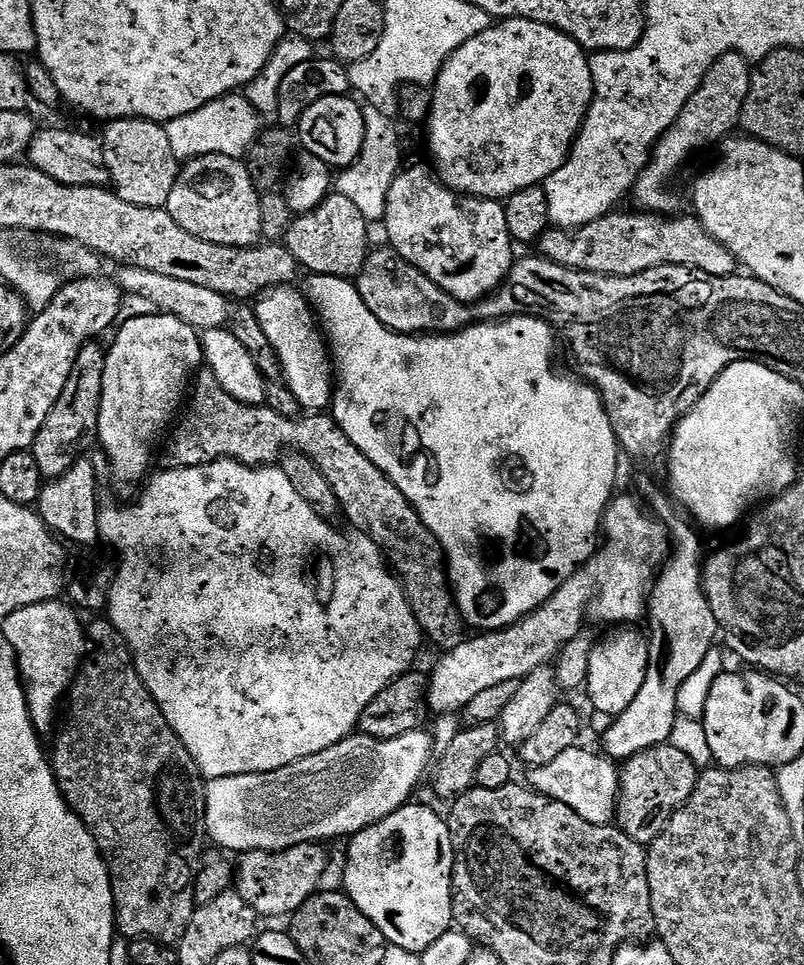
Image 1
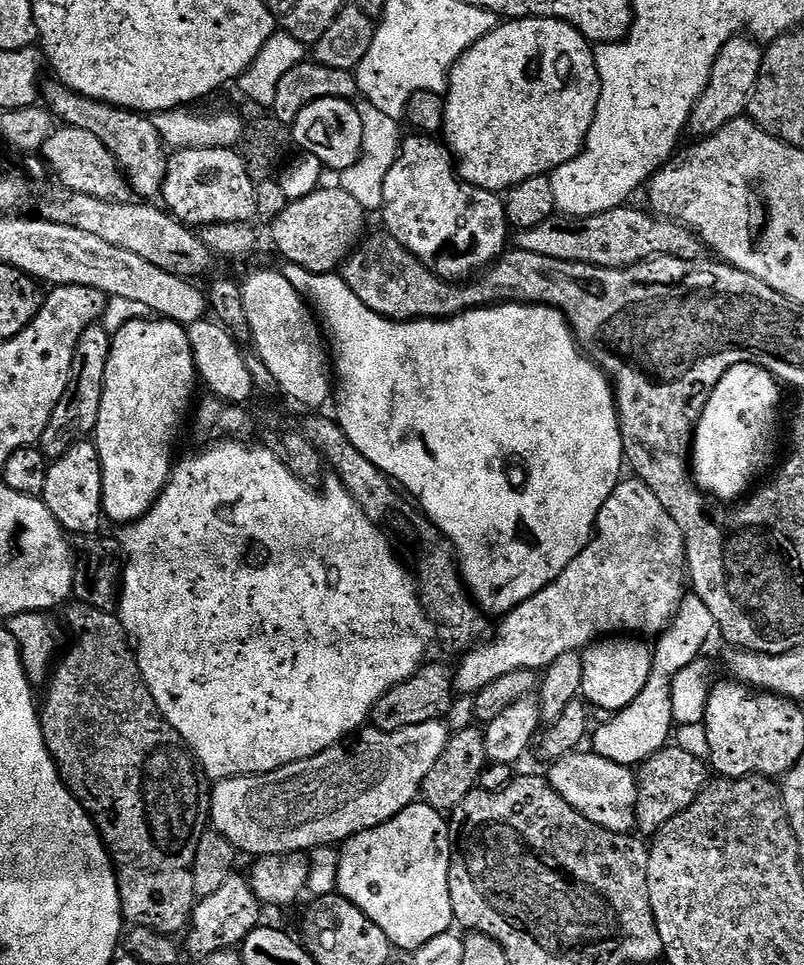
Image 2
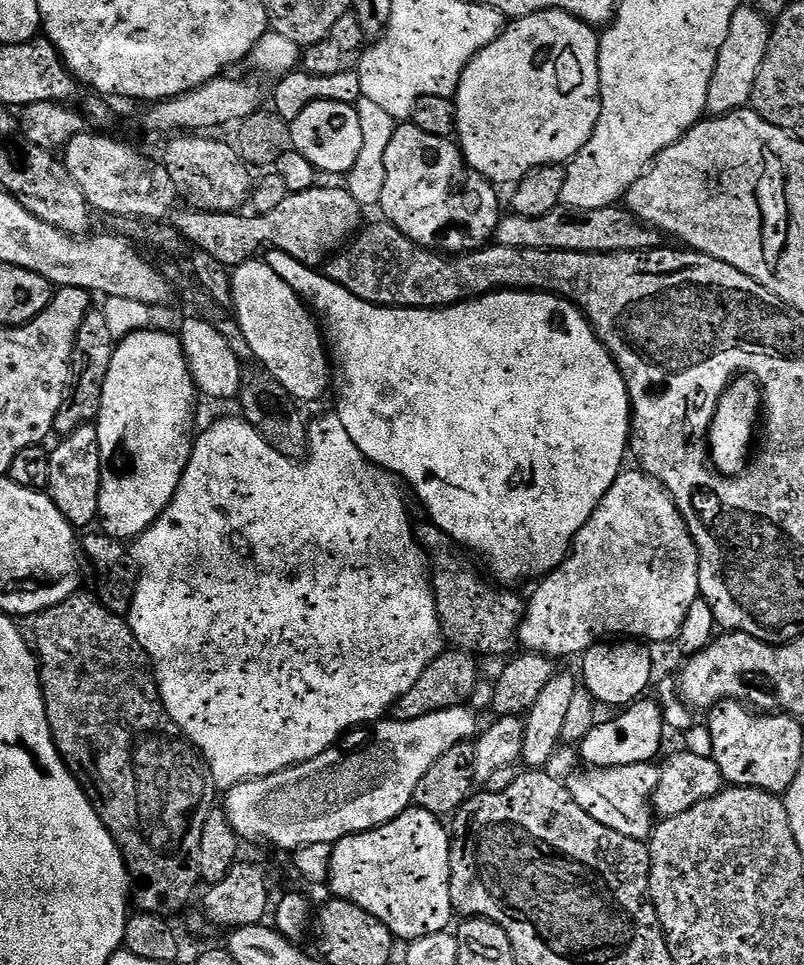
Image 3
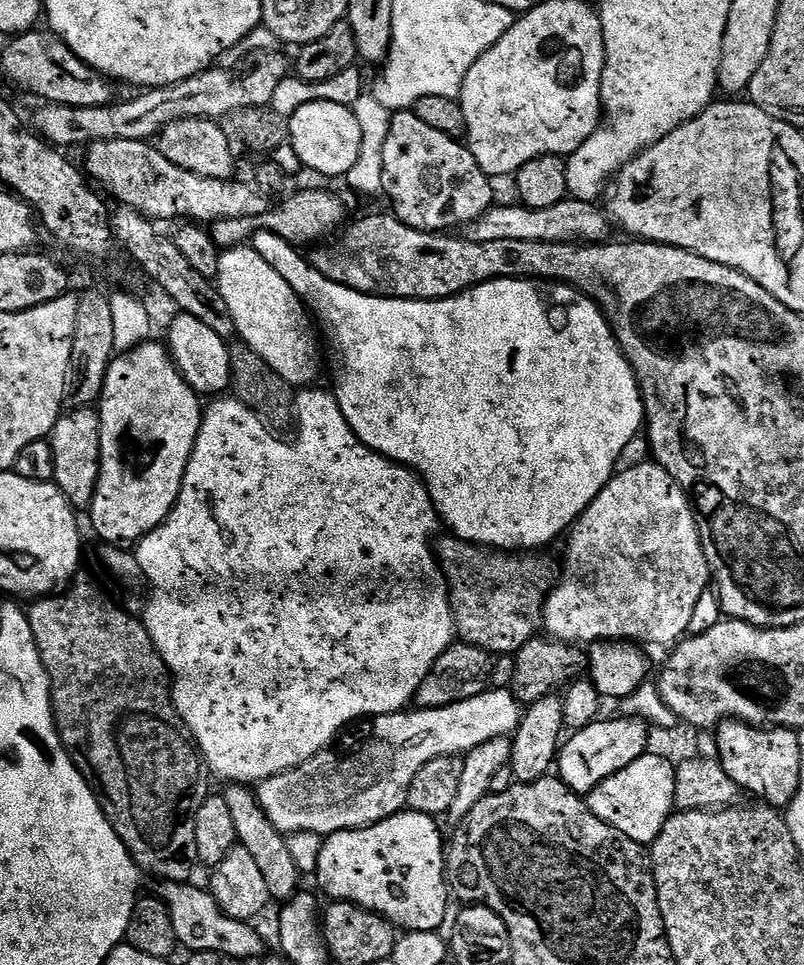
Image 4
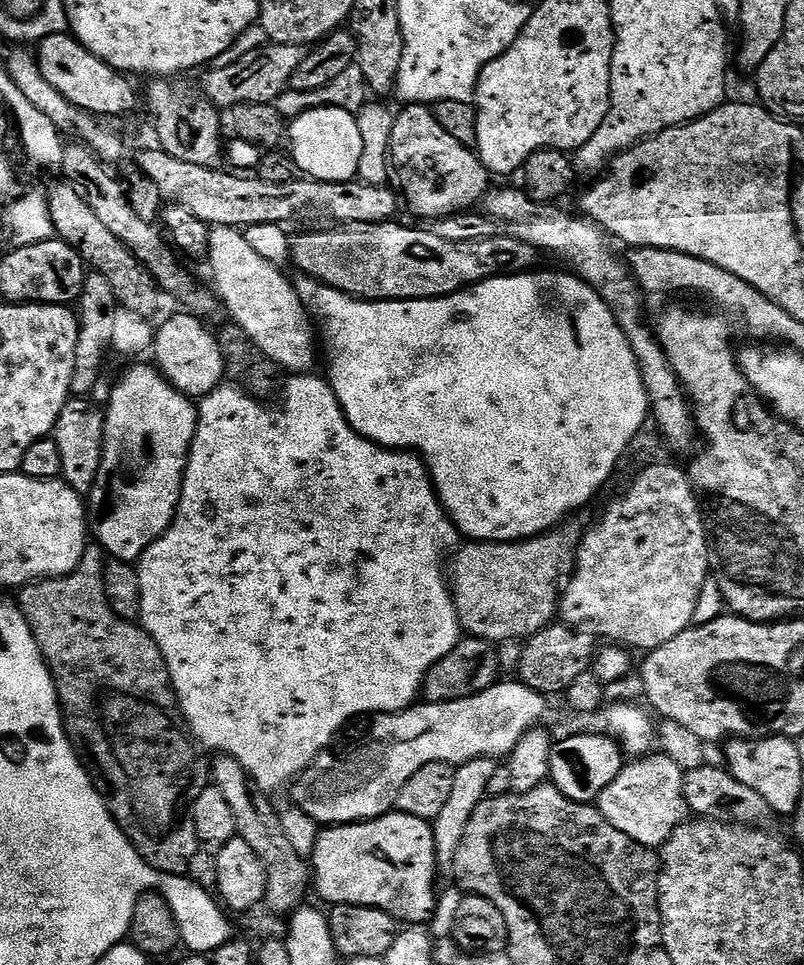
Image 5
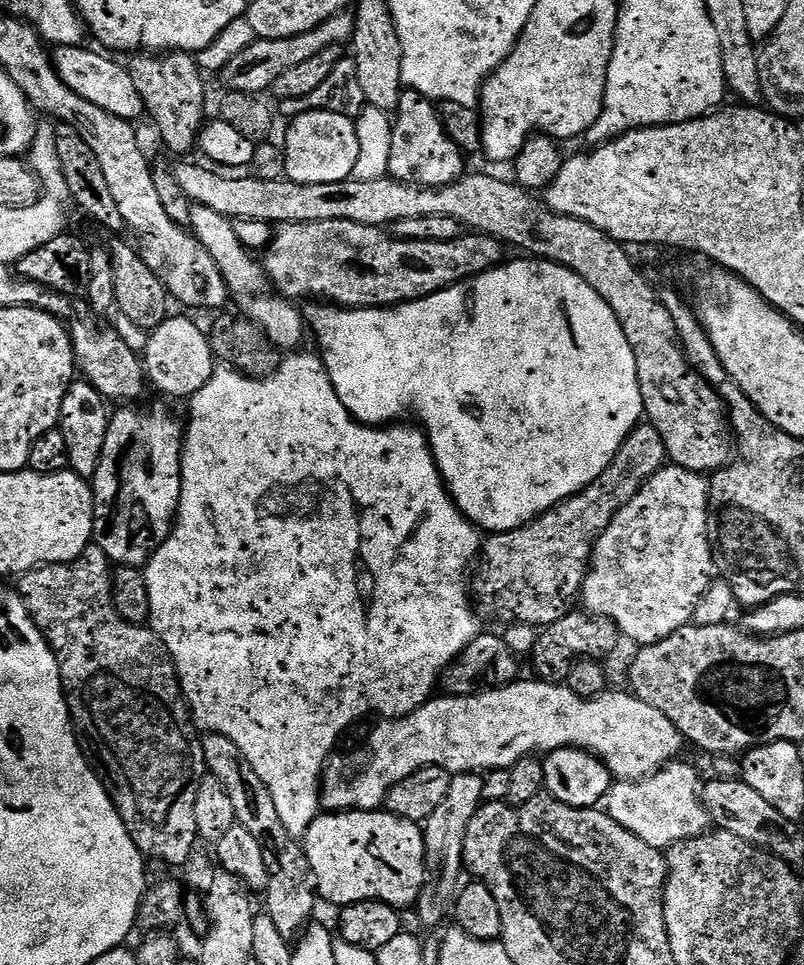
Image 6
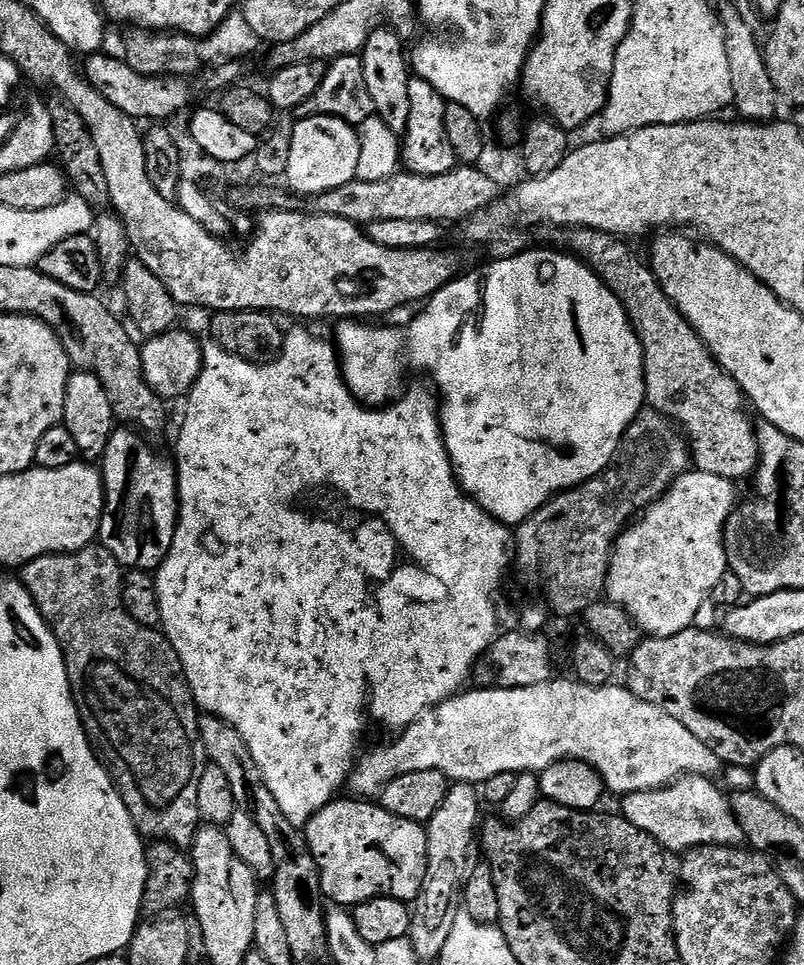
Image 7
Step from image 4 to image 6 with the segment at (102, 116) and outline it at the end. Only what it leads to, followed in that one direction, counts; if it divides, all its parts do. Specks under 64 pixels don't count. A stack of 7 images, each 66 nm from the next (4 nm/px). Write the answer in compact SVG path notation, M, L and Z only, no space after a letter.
M345 10L334 14L322 26L310 30L301 36L294 38L274 38L273 40L252 41L252 45L246 50L239 52L233 60L222 69L222 77L229 89L234 92L262 92L267 93L286 74L286 70L298 66L301 62L307 62L314 58L314 54L322 54L322 50L344 46L351 41L356 33L356 17L351 11Z

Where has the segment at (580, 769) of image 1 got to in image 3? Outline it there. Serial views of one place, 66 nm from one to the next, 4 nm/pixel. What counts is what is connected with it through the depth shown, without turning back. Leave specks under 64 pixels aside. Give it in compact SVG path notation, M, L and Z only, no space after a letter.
M649 762L583 771L566 780L568 793L574 802L578 802L578 806L582 806L582 810L586 810L594 822L602 822L602 826L618 830L618 834L626 834L626 838L647 841L654 827L652 795L658 786L659 767Z

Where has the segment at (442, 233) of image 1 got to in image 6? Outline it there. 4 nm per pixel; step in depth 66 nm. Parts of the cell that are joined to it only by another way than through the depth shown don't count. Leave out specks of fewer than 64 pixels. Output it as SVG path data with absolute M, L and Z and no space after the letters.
M405 91L392 125L388 167L391 179L418 184L422 188L441 188L465 175L464 160L465 153L448 137L442 126L439 107L417 92Z

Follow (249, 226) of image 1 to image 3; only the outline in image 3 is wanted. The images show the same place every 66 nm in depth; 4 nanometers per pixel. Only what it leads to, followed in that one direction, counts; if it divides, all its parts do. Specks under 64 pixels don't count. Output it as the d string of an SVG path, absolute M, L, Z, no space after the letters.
M180 134L168 144L164 152L164 164L168 167L168 176L193 200L197 209L205 212L233 212L243 209L254 187L253 177L248 177L250 168L240 157L240 153L230 143L223 144L220 140L211 140L208 134Z

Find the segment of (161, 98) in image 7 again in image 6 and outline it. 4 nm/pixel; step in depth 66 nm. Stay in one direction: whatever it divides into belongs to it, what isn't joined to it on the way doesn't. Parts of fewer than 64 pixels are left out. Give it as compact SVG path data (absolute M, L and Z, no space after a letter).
M59 45L54 52L54 63L60 77L66 81L74 91L88 102L94 102L96 106L102 106L108 114L114 114L118 118L129 122L136 122L141 115L145 115L146 109L142 94L138 94L138 86L134 86L134 78L130 78L127 67L119 64L111 55L97 50L95 47Z

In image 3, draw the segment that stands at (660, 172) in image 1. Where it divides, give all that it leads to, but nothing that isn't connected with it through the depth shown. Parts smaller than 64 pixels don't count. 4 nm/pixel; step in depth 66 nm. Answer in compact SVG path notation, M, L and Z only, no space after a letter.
M752 6L740 8L734 14L730 34L726 34L726 42L722 42L722 50L710 78L708 112L711 115L724 116L751 105L754 82L758 82L758 70L762 70L762 58L766 58L768 49L770 24L767 22L765 13Z

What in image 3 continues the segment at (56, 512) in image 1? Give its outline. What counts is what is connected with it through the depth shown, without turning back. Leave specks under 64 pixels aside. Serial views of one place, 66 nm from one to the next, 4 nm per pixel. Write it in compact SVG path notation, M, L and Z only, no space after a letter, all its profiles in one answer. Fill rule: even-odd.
M95 423L82 426L59 441L60 445L49 451L50 482L47 486L48 497L62 510L66 522L70 522L77 530L91 529L99 521L100 507L100 447L98 446L98 430ZM91 524L93 524L91 526Z

